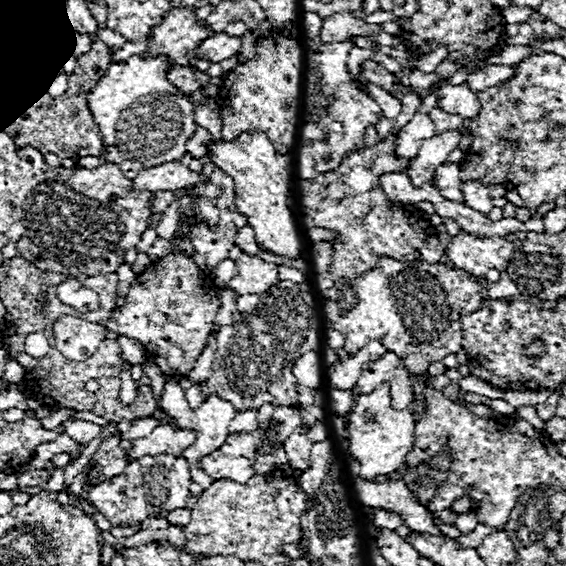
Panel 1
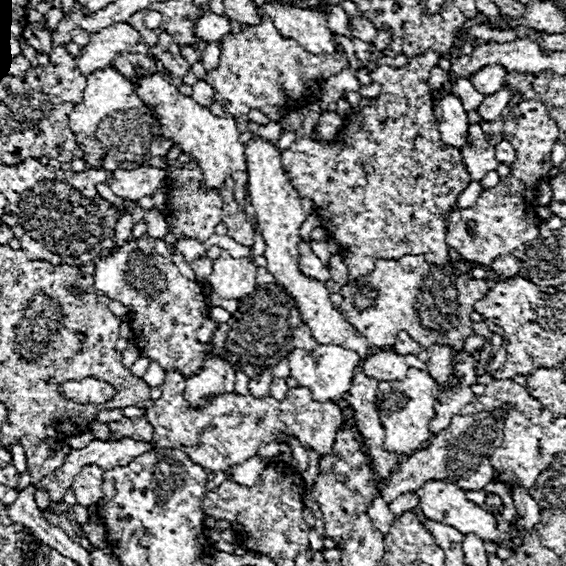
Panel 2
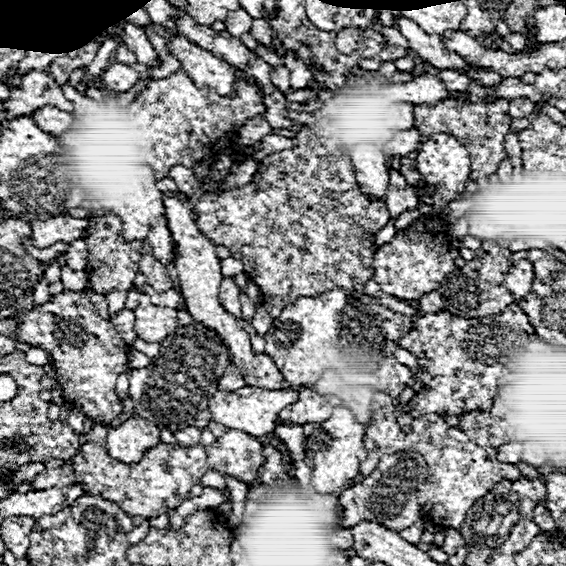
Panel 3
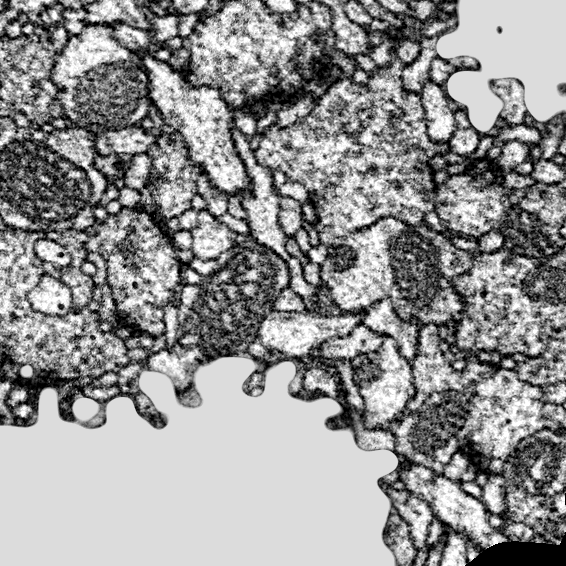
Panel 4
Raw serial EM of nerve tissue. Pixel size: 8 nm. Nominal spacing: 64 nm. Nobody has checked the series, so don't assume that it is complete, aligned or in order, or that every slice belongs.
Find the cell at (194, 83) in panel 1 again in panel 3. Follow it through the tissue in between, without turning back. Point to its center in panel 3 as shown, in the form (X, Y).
(51, 119)

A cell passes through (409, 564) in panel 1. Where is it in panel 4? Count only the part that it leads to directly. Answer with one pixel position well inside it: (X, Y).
(418, 514)

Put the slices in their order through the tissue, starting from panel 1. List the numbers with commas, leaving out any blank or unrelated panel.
1, 4, 3, 2

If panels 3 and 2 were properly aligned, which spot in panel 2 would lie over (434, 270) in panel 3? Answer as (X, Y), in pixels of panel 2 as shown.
(516, 236)

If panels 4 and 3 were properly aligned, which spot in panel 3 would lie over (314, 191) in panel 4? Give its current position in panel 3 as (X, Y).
(255, 265)

